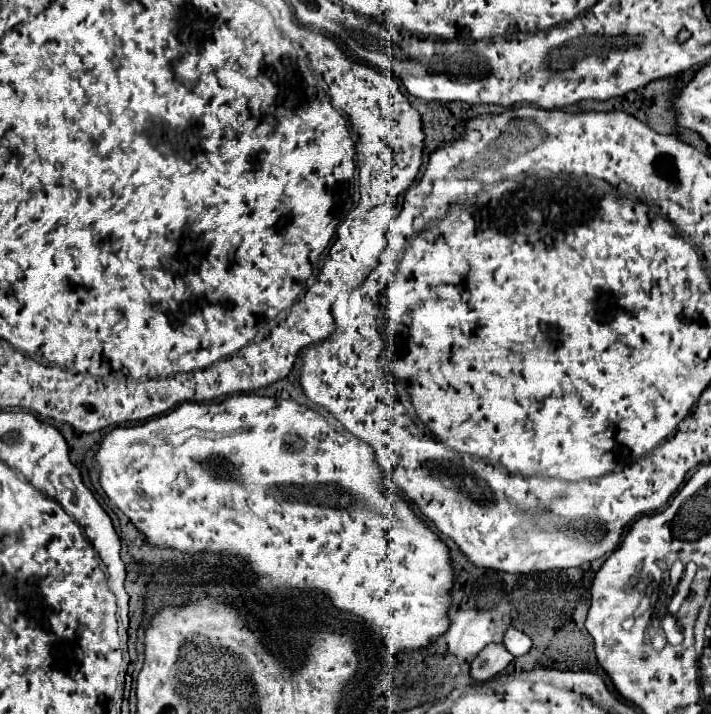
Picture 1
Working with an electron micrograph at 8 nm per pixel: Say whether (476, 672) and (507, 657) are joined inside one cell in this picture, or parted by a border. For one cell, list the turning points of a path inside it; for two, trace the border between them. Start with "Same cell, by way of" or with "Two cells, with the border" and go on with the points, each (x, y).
Same cell, by way of (497, 664)

